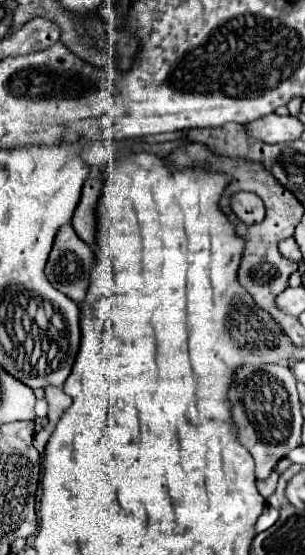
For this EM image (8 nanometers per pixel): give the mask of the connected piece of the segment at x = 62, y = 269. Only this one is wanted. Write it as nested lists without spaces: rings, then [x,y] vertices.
[[[64,225],[54,239],[46,263],[46,277],[60,293],[80,303],[88,289],[92,257],[94,251],[76,237],[72,225]]]

